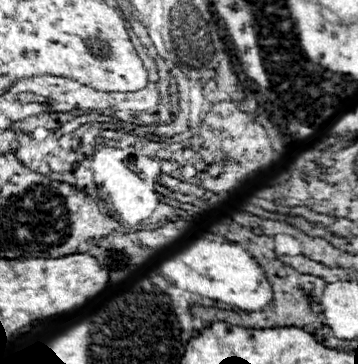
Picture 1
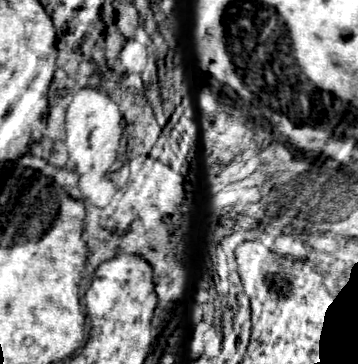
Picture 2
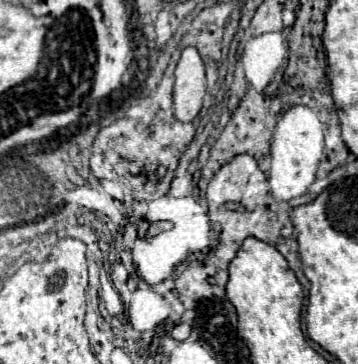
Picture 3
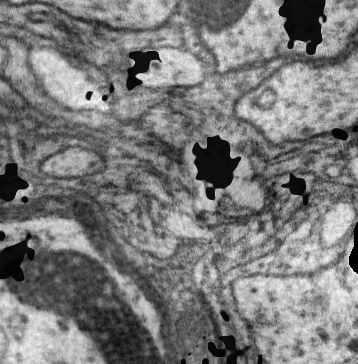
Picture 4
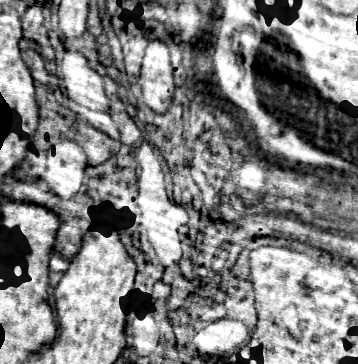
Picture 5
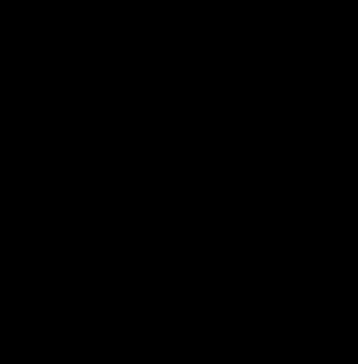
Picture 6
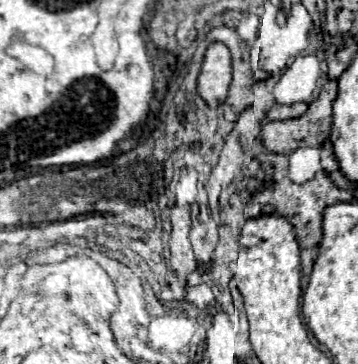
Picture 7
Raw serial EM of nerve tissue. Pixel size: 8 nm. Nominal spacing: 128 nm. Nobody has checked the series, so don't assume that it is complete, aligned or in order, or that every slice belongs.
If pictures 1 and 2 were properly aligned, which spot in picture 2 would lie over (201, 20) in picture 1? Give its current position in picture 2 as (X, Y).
(339, 185)

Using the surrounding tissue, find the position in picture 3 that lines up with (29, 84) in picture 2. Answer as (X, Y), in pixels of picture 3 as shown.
(349, 80)

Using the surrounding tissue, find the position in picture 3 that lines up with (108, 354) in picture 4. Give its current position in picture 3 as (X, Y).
(0, 100)

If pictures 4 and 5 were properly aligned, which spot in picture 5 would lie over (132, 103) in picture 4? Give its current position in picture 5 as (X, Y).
(113, 139)

